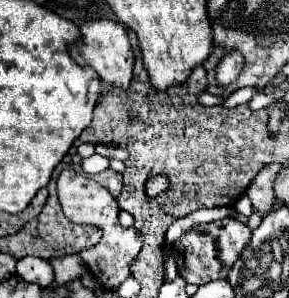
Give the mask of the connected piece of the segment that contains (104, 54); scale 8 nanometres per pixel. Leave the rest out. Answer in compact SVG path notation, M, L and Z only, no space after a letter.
M92 19L92 21L80 23L80 35L82 35L82 39L74 47L84 61L78 61L78 63L90 65L100 75L100 79L104 79L106 83L128 89L130 79L132 79L134 53L132 53L128 35L126 35L126 27L116 21L110 21L110 19Z

